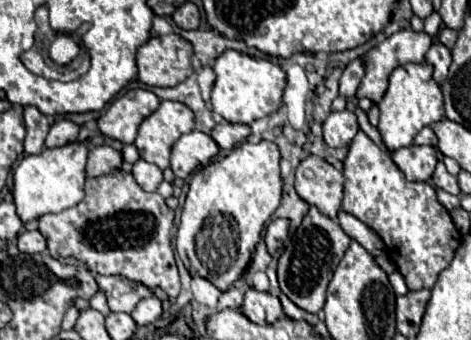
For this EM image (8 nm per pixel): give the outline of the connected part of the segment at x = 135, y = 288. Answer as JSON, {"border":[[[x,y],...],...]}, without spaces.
{"border":[[[95,274],[95,280],[99,288],[105,292],[109,308],[113,312],[133,312],[139,300],[153,296],[151,288],[147,288],[145,284],[127,280],[125,276],[97,276]]]}

